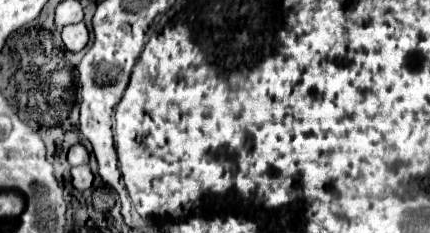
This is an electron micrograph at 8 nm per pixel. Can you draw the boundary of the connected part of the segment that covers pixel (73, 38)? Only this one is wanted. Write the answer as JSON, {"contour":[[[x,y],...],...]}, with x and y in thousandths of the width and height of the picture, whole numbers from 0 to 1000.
{"contour":[[[193,94],[170,103],[170,112],[151,112],[142,155],[147,155],[147,189],[151,189],[156,223],[188,223],[207,172],[207,137]]]}

